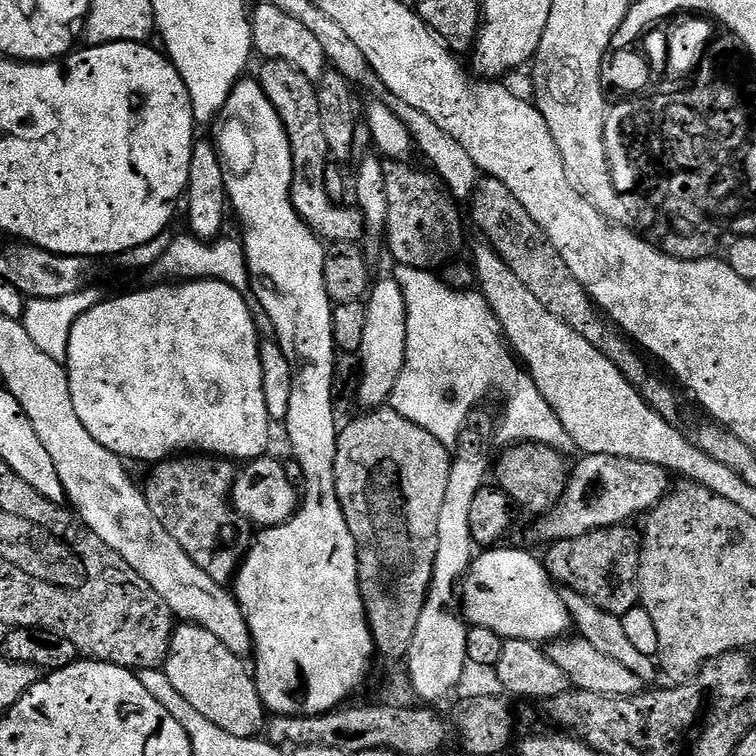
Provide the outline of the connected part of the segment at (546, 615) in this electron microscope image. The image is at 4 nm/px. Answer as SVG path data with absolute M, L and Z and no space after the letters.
M493 546L481 551L468 567L468 574L462 581L462 616L469 625L486 626L494 630L503 640L530 640L533 642L551 642L559 640L570 628L566 610L557 585L548 574L539 559L535 560L528 552L520 548Z

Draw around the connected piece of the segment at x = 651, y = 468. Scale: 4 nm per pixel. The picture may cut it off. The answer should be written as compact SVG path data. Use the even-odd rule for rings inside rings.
M584 454L579 458L577 464L571 465L562 498L551 512L544 513L535 521L536 536L540 540L569 540L599 528L627 525L631 516L643 517L645 512L661 504L670 491L670 474L662 466L610 454Z

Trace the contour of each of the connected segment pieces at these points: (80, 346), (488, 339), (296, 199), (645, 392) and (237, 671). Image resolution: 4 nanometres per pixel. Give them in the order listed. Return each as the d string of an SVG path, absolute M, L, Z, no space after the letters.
M189 280L189 281L187 281L187 282L164 282L164 283L161 283L161 284L160 284L160 285L159 285L159 286L152 286L152 287L156 287L156 288L144 288L144 289L142 289L142 290L141 290L141 292L128 292L128 293L126 293L126 294L125 294L125 296L116 296L116 297L114 297L114 298L113 298L113 300L109 300L109 298L104 298L104 299L102 299L102 300L101 300L101 301L100 301L100 303L99 303L99 304L96 304L96 305L94 305L94 306L93 306L93 308L92 308L92 309L90 309L90 310L88 310L88 311L86 311L86 312L85 312L85 313L84 313L84 314L82 314L82 315L81 315L81 316L80 316L80 317L79 317L79 319L77 319L77 321L76 321L76 322L75 322L75 324L74 324L74 326L73 326L73 329L72 329L72 331L71 331L71 332L70 332L70 338L69 338L69 348L68 348L68 358L67 358L67 361L66 361L66 367L67 367L67 369L68 369L68 381L69 381L69 382L70 382L70 398L71 398L71 399L72 399L72 401L73 401L73 402L74 402L74 411L76 411L76 413L77 413L77 414L78 414L78 418L79 418L79 420L81 420L81 421L82 421L82 426L86 426L86 430L90 430L90 438L94 438L94 442L98 442L98 443L99 443L99 444L101 444L101 446L103 446L103 447L104 447L104 448L105 448L105 449L106 449L106 450L110 450L110 451L111 451L111 452L112 452L112 453L114 453L114 454L115 454L115 455L116 455L116 456L118 456L118 457L121 457L121 458L123 458L123 459L124 459L124 460L125 460L125 461L128 461L128 462L131 462L131 460L152 460L152 461L151 461L151 462L159 462L159 461L161 461L161 460L166 460L166 459L169 459L169 458L172 458L172 457L175 457L175 456L176 456L176 455L177 455L177 454L211 454L211 455L214 455L214 456L219 456L219 457L221 457L221 458L227 458L227 459L229 459L229 460L231 460L231 461L233 461L233 462L247 462L247 461L249 461L249 460L258 460L258 459L261 459L261 457L263 457L263 456L264 456L264 455L265 455L265 453L267 453L267 452L264 452L264 451L266 451L266 450L267 450L267 448L268 448L268 427L270 427L270 421L269 421L269 418L268 418L268 415L267 415L267 414L266 414L266 394L265 394L265 392L264 392L264 391L263 391L263 390L262 390L262 354L261 354L261 353L260 353L260 345L261 345L261 343L262 343L262 335L261 335L261 336L260 336L260 332L259 332L259 330L258 330L258 329L256 329L256 320L255 320L255 318L254 318L254 317L252 317L252 312L251 312L251 310L250 310L250 309L248 309L248 300L247 300L247 299L248 299L248 298L249 298L249 297L248 297L248 296L247 296L247 295L245 295L245 293L242 293L242 292L239 292L239 291L238 291L238 290L236 290L236 289L235 289L235 288L234 288L234 286L230 286L230 285L227 285L227 284L226 284L226 282L222 282L222 281L220 281L220 280Z
M397 267L394 278L402 286L402 294L406 298L408 311L408 337L406 338L406 362L402 374L398 374L398 382L392 391L390 406L402 418L410 418L414 426L422 426L422 430L430 430L442 446L455 449L459 442L459 432L465 428L467 415L477 406L483 405L484 399L492 391L500 392L504 399L504 413L498 416L498 427L495 439L504 446L514 444L548 444L557 452L565 454L573 451L574 445L570 434L566 434L566 426L558 422L558 414L550 410L550 402L542 398L538 386L534 386L534 378L525 370L514 355L504 332L488 299L479 291L452 291L441 280L439 275L423 272L417 268Z
M264 60L264 69L258 73L258 79L266 98L278 110L284 123L286 134L290 138L290 150L294 162L294 178L292 179L292 201L294 210L308 223L314 235L321 241L332 244L355 244L363 241L364 216L355 206L340 208L339 203L326 194L324 170L329 167L330 157L326 146L326 134L322 130L322 114L318 106L316 84L302 70L290 66L290 62L281 60Z
M484 178L472 192L470 207L472 220L476 223L477 230L484 235L481 237L499 254L502 262L506 262L506 266L514 270L518 282L522 282L522 286L526 286L526 290L530 290L530 294L534 294L534 298L538 298L538 302L542 302L542 306L546 306L550 314L562 318L562 322L566 322L570 330L578 330L578 334L582 334L582 338L586 338L590 346L594 346L603 356L610 358L610 362L618 366L620 373L640 391L640 397L655 412L662 414L662 418L667 420L679 421L680 400L676 397L675 390L668 384L660 384L658 377L648 373L649 361L593 304L582 282L578 282L578 278L570 274L570 266L562 262L562 254L558 254L550 238L542 234L542 226L538 226L538 222L534 222L530 214L526 214L522 202L518 202L518 198L514 198L514 194L510 194L510 190L502 186L502 182Z
M180 622L172 629L170 650L162 671L170 678L174 690L178 690L198 714L210 718L214 726L222 726L222 730L234 734L234 738L256 738L265 731L266 709L258 694L256 677L244 663L241 656L222 646L210 630Z

